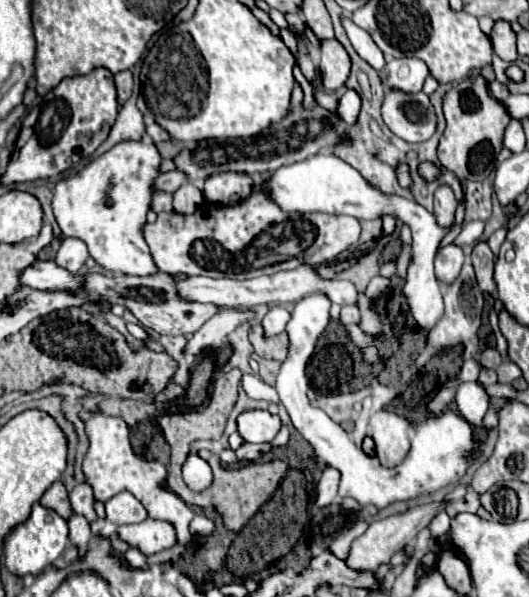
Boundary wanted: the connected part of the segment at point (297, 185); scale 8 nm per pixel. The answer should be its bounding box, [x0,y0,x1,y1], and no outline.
[261,154,449,330]

